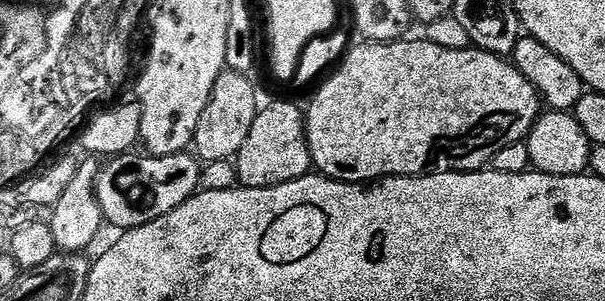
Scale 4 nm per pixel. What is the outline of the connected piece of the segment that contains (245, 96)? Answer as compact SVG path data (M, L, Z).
M226 70L214 82L210 102L198 118L198 130L194 141L194 152L204 164L219 160L232 160L242 150L242 142L250 135L250 126L254 126L256 113L262 107L262 100L256 97L256 88L252 85L251 75Z

